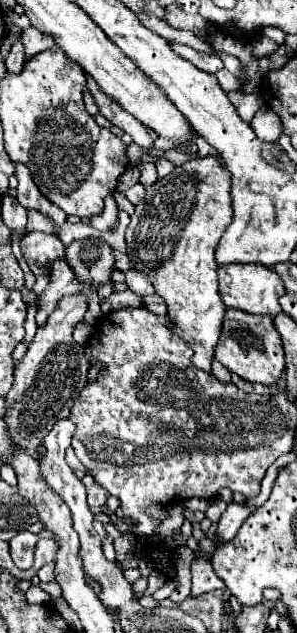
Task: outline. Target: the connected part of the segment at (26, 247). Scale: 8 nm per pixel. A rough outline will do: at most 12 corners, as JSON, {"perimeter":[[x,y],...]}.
{"perimeter":[[28,232],[22,254],[34,276],[50,274],[64,256],[56,234]]}

